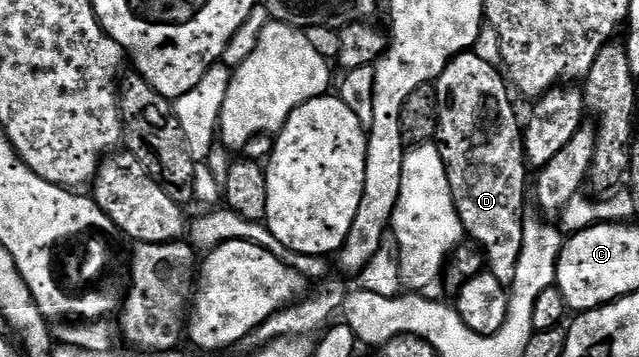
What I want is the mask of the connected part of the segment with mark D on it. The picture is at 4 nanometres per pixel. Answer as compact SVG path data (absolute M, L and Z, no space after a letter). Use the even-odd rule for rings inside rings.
M472 52L457 54L444 68L436 83L438 92L438 132L436 145L448 172L452 200L462 221L465 237L482 252L485 269L503 284L516 276L516 260L520 248L527 241L522 231L522 209L528 202L526 153L522 147L523 127L514 119L514 106L510 103L511 87L497 66L480 60Z

